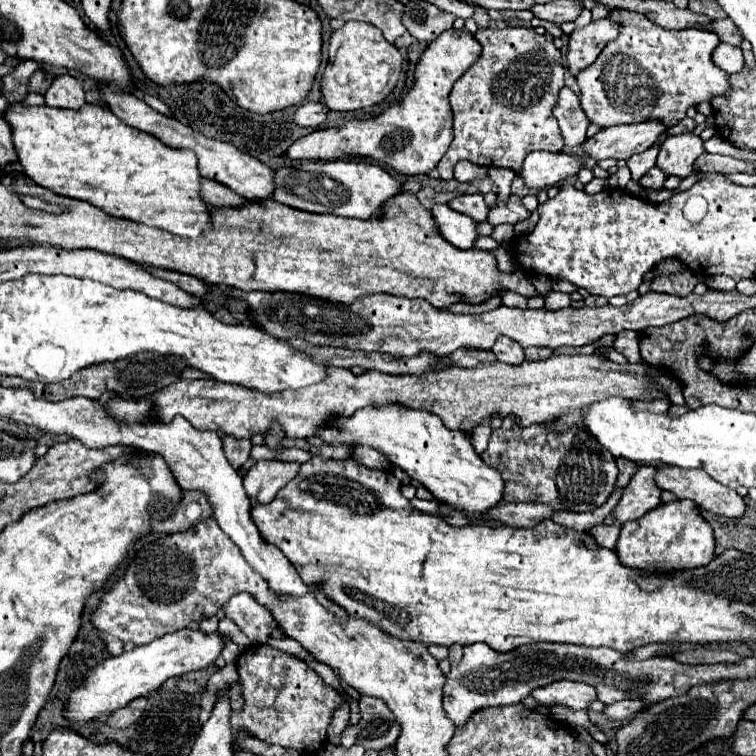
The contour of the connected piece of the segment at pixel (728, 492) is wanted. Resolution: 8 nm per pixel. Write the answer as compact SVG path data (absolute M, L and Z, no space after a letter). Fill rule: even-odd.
M665 466L657 470L657 486L673 492L677 498L689 498L703 510L725 518L741 518L747 510L745 500L731 488L719 484L707 472Z

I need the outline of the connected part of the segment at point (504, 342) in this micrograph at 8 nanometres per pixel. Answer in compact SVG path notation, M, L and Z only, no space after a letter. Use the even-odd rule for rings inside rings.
M505 336L497 338L497 342L491 348L491 352L497 356L499 362L505 362L505 364L521 364L525 360L523 348L515 340L505 338Z

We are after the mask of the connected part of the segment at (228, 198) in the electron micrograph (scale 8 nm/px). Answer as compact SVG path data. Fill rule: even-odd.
M201 178L201 188L199 188L201 198L209 204L209 206L219 206L219 208L229 208L229 206L241 206L245 200L233 192L231 188L227 188L225 184L217 182L217 180L209 180L209 178Z

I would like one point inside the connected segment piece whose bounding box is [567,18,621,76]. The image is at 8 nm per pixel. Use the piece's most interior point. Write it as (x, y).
(585, 44)

